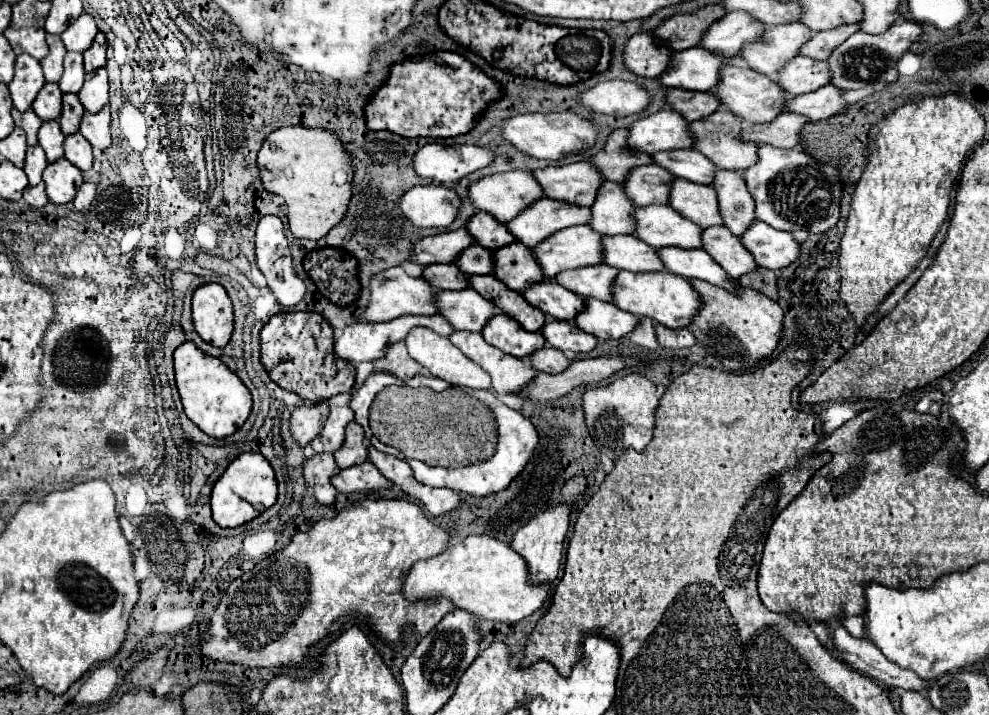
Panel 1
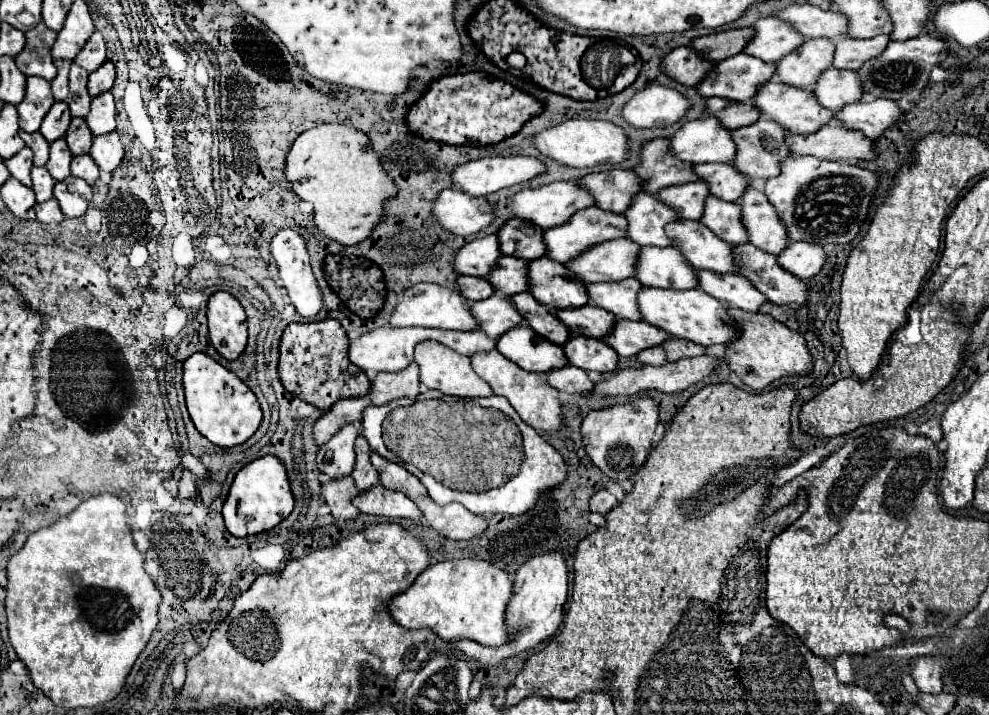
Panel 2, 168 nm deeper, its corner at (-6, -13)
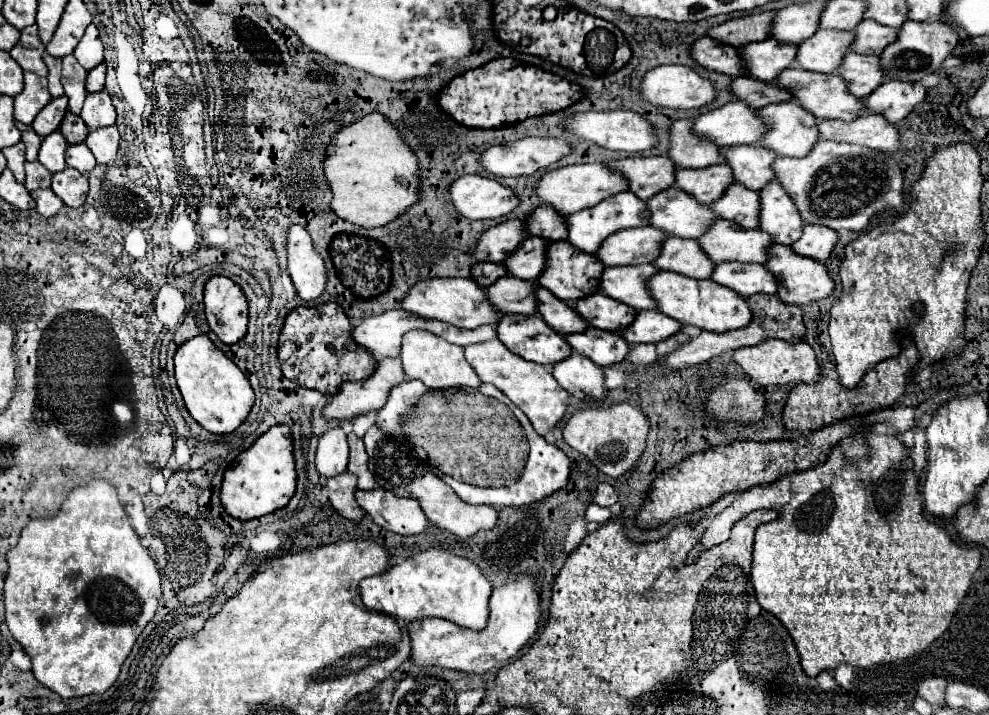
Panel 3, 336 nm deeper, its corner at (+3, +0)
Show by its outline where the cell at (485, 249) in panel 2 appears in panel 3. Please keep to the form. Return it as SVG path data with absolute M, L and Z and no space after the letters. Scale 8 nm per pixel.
M507 220L483 232L473 252L475 260L477 262L503 262L507 260L507 254L515 252L515 248L519 248L519 244L525 238L527 238L525 220Z

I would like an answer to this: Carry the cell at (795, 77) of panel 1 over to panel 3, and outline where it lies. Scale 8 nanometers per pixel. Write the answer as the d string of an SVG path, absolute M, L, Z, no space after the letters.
M851 52L845 56L843 68L837 70L837 74L847 82L847 88L859 98L867 98L879 84L883 84L879 56L863 56Z

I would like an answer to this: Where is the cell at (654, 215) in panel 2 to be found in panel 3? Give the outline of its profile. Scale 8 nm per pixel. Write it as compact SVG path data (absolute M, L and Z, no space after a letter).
M669 188L647 200L651 210L651 226L661 228L671 236L699 238L719 216L707 204L699 204L681 188Z

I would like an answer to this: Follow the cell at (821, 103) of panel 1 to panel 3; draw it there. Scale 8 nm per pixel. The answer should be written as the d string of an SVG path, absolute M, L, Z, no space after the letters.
M889 80L881 84L871 96L867 96L863 102L867 110L875 114L887 116L891 124L903 120L919 102L923 102L927 96L927 88L919 82L899 82Z

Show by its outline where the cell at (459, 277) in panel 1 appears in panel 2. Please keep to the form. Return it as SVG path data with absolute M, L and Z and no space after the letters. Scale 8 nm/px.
M458 275L456 277L456 285L458 285L458 291L462 293L462 297L466 297L468 301L488 299L494 293L492 285L484 277L464 277L464 275Z

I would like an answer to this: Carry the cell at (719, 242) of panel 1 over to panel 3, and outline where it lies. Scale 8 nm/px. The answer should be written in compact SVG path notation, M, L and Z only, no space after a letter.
M775 244L771 248L769 260L767 260L767 269L779 279L779 298L787 304L809 304L815 300L823 300L827 298L833 290L835 290L835 282L829 276L827 268L813 258L807 256L799 256L791 246L783 246L783 244Z

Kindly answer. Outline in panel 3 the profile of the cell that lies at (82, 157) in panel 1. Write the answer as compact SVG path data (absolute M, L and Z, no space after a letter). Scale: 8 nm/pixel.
M85 144L69 146L65 152L65 160L67 160L67 166L79 170L81 174L87 174L95 168L95 156Z

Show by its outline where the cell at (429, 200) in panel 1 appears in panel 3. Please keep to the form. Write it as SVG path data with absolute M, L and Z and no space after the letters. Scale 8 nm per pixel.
M461 176L451 186L455 208L467 218L501 218L519 206L515 192L489 176Z

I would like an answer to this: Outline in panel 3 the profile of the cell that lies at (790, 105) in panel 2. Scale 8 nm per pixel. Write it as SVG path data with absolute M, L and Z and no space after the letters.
M787 68L779 74L779 78L775 80L779 86L791 90L795 94L795 100L807 108L809 112L813 112L815 116L819 116L817 120L827 120L827 118L839 118L839 120L855 120L861 112L865 112L867 108L863 106L863 100L857 96L851 96L851 92L847 92L847 86L843 84L843 78L837 74L819 74L819 72L809 72L809 70L799 70L799 68Z

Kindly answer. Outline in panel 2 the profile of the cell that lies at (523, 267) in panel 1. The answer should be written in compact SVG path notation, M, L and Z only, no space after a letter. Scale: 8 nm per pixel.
M548 257L530 261L528 293L550 311L582 307L588 303L584 283L576 281L576 277L564 269L562 263Z

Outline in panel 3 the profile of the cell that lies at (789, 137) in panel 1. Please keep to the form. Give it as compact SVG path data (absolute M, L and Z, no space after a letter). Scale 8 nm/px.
M865 114L851 122L823 120L819 124L819 132L823 140L851 142L851 144L869 146L873 150L897 152L901 148L897 128L889 124L881 114Z

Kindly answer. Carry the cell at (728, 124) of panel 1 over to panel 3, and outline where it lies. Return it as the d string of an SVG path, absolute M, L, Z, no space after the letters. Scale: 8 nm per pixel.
M797 100L769 104L759 110L759 116L769 124L769 132L757 144L775 150L777 156L805 156L819 140L817 118Z

